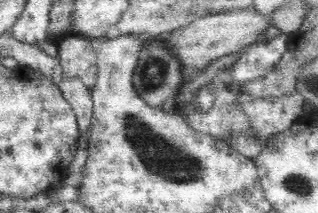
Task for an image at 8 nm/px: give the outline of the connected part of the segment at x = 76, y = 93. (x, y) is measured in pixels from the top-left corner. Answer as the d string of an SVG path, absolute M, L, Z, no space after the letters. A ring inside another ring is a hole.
M62 78L58 84L64 98L71 104L77 118L80 136L91 128L93 117L93 100L91 90L79 79Z

